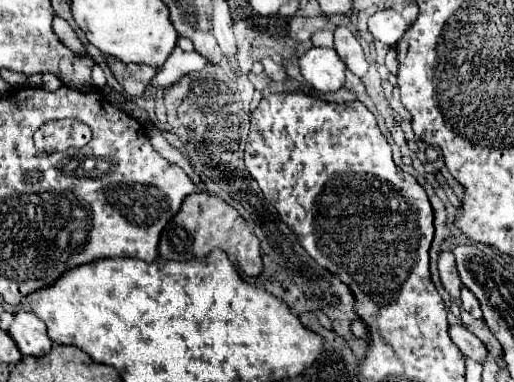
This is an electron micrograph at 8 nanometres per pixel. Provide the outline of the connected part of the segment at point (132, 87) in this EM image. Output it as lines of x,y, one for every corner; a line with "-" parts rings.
106,56
106,64
112,70
114,78
118,80
118,84
130,94
130,96
142,96
142,92
146,90
146,86
150,84
150,80
154,78
154,74
158,72
156,68
148,68
148,66
128,66
120,60
116,60
114,56

